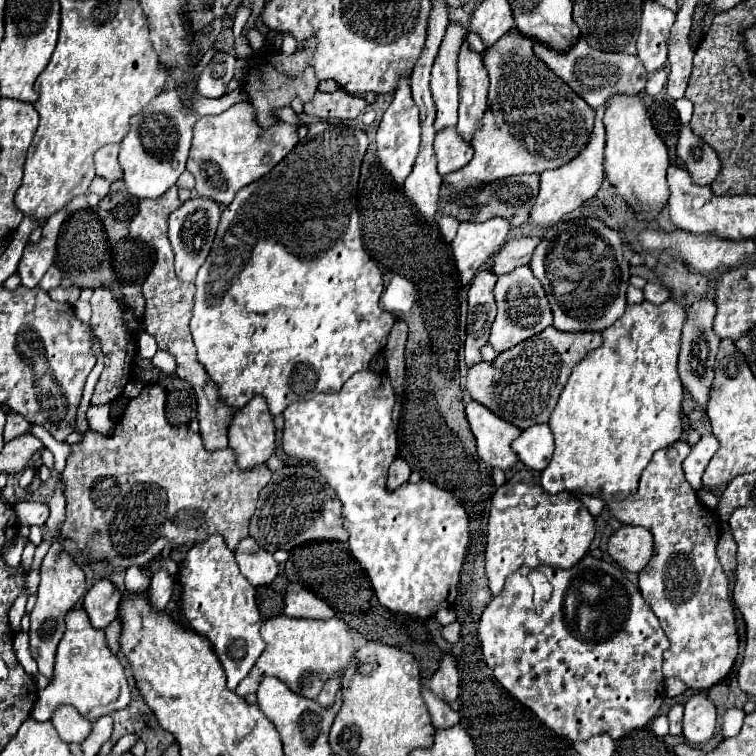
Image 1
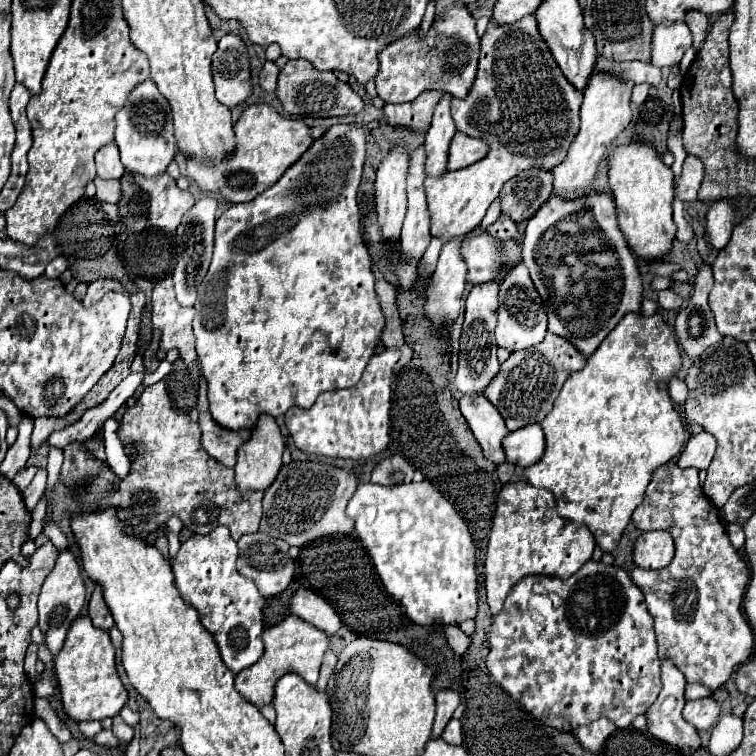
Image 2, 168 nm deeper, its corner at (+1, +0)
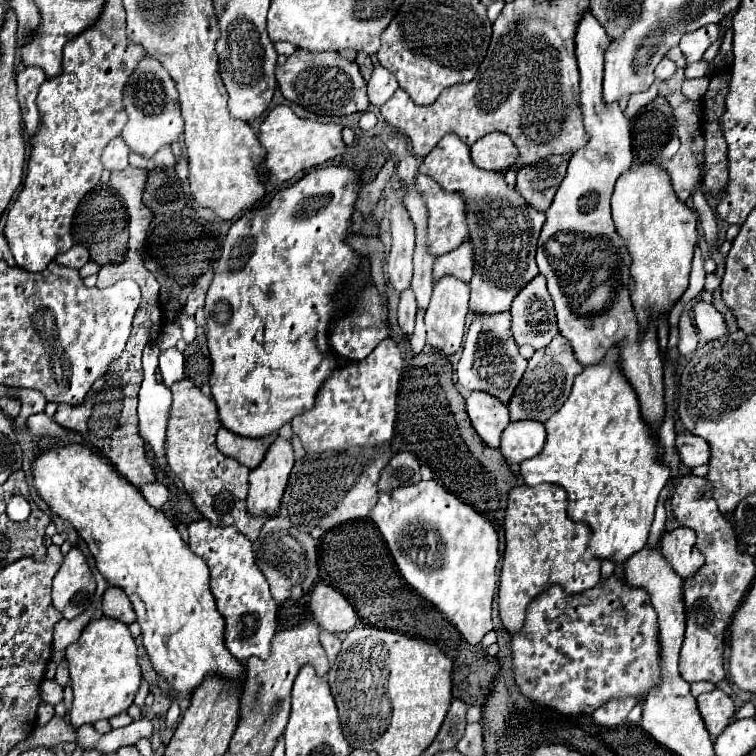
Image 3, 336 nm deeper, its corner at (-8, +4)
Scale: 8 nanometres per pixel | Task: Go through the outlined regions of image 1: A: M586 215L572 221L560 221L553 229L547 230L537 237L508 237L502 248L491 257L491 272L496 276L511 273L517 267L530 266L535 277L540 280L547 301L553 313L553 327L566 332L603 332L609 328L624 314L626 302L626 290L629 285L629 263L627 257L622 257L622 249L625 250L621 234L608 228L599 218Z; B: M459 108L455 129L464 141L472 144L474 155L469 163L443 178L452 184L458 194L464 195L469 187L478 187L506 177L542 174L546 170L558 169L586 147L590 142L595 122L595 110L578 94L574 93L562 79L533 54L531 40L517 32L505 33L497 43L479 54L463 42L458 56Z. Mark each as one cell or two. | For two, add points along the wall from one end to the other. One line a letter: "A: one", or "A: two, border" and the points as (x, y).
A: two, border (541, 235), (530, 257), (529, 265)
B: two, border (484, 55), (482, 63), (488, 75), (487, 106), (480, 125), (469, 142)

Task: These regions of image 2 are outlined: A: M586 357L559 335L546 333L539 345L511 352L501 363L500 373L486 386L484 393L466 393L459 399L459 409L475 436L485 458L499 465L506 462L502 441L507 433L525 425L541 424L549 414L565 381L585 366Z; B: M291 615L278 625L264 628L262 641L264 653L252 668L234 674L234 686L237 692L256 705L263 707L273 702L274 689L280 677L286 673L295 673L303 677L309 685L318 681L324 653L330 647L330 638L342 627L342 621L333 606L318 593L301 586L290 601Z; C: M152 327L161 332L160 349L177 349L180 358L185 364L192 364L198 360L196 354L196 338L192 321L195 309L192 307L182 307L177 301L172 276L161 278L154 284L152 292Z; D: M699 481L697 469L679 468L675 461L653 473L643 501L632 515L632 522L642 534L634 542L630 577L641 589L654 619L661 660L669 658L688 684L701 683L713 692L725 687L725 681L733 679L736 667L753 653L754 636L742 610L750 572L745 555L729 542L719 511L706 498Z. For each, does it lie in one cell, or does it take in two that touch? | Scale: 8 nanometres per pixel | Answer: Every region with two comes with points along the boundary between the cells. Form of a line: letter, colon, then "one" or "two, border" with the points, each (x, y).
A: two, border (484, 393), (484, 396), (500, 414), (509, 432)
B: two, border (291, 614), (295, 614), (320, 628), (330, 637)
C: one
D: two, border (642, 532), (665, 530), (673, 539), (674, 553), (663, 568), (645, 569), (633, 565)

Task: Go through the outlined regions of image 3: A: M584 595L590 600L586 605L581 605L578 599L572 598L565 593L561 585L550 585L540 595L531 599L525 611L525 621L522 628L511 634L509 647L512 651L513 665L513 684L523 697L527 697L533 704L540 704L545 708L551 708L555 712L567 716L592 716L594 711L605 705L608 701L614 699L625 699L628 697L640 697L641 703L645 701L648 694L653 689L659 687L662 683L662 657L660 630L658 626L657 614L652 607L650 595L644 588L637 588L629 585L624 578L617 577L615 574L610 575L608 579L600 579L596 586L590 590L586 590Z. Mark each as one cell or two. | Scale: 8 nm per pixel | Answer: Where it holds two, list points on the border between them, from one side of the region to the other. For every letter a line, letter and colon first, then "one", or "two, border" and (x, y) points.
A: one

